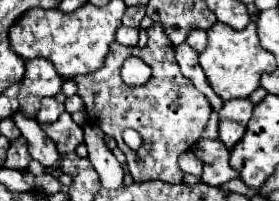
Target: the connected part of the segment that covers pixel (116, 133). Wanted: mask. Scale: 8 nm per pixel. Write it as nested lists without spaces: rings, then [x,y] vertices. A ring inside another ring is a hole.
[[[153,23],[147,29],[147,37],[149,39],[147,39],[145,47],[127,49],[127,47],[119,45],[117,41],[111,43],[101,69],[87,73],[83,77],[75,77],[75,83],[79,87],[77,95],[85,103],[89,121],[99,125],[105,135],[109,135],[117,141],[119,149],[127,157],[127,169],[137,183],[153,181],[153,179],[165,181],[165,183],[181,183],[183,171],[179,169],[177,159],[181,153],[189,151],[201,139],[201,133],[211,115],[211,107],[209,107],[205,95],[201,91],[197,91],[193,87],[193,83],[187,77],[183,77],[183,73],[179,71],[179,65],[175,61],[175,47],[173,47],[171,39],[165,35],[163,25]],[[129,55],[137,55],[153,69],[151,79],[141,87],[125,85],[123,79],[119,77],[119,69]],[[127,127],[135,129],[141,135],[143,145],[139,151],[131,151],[123,143],[121,133]]]

